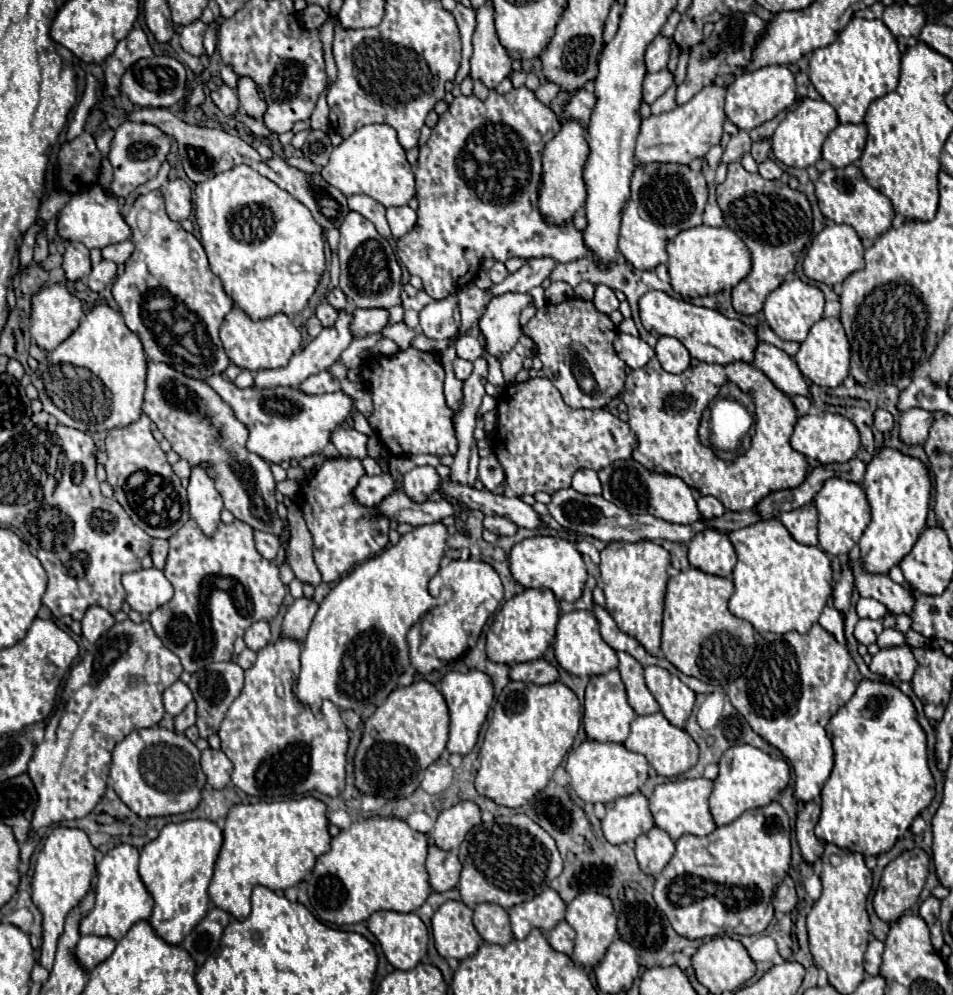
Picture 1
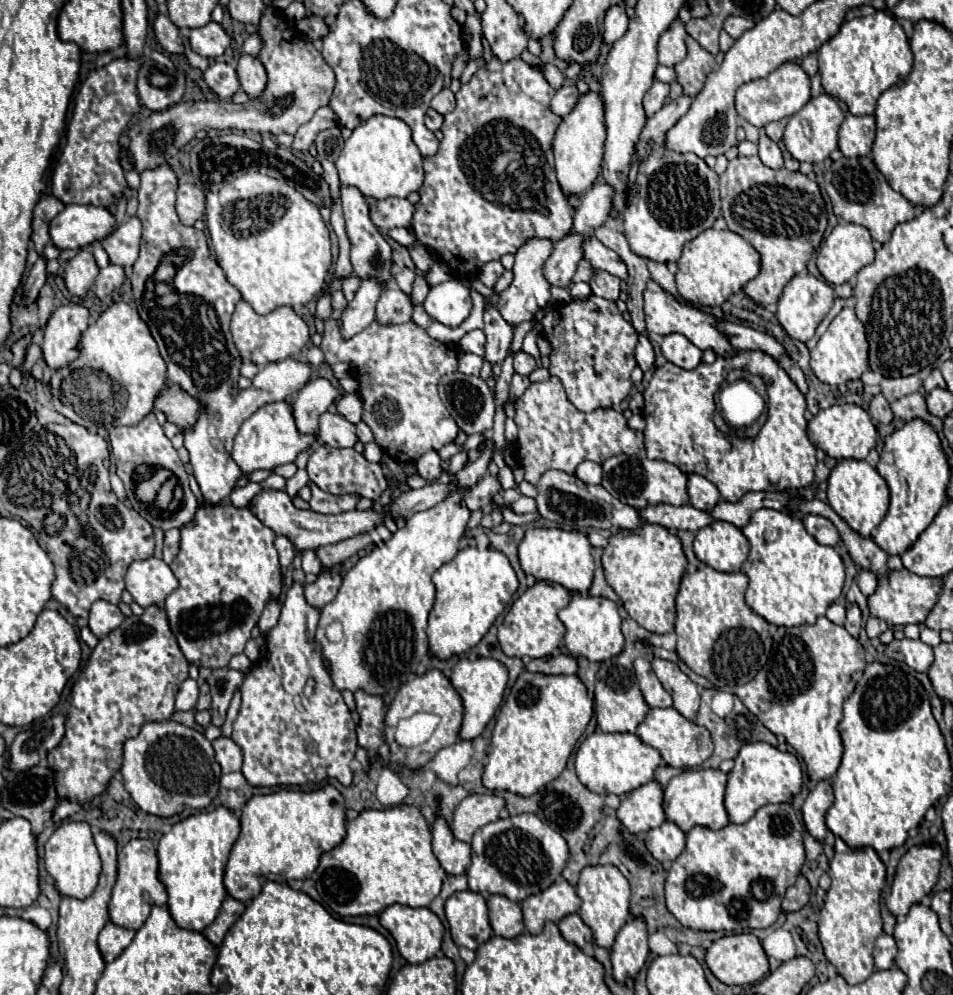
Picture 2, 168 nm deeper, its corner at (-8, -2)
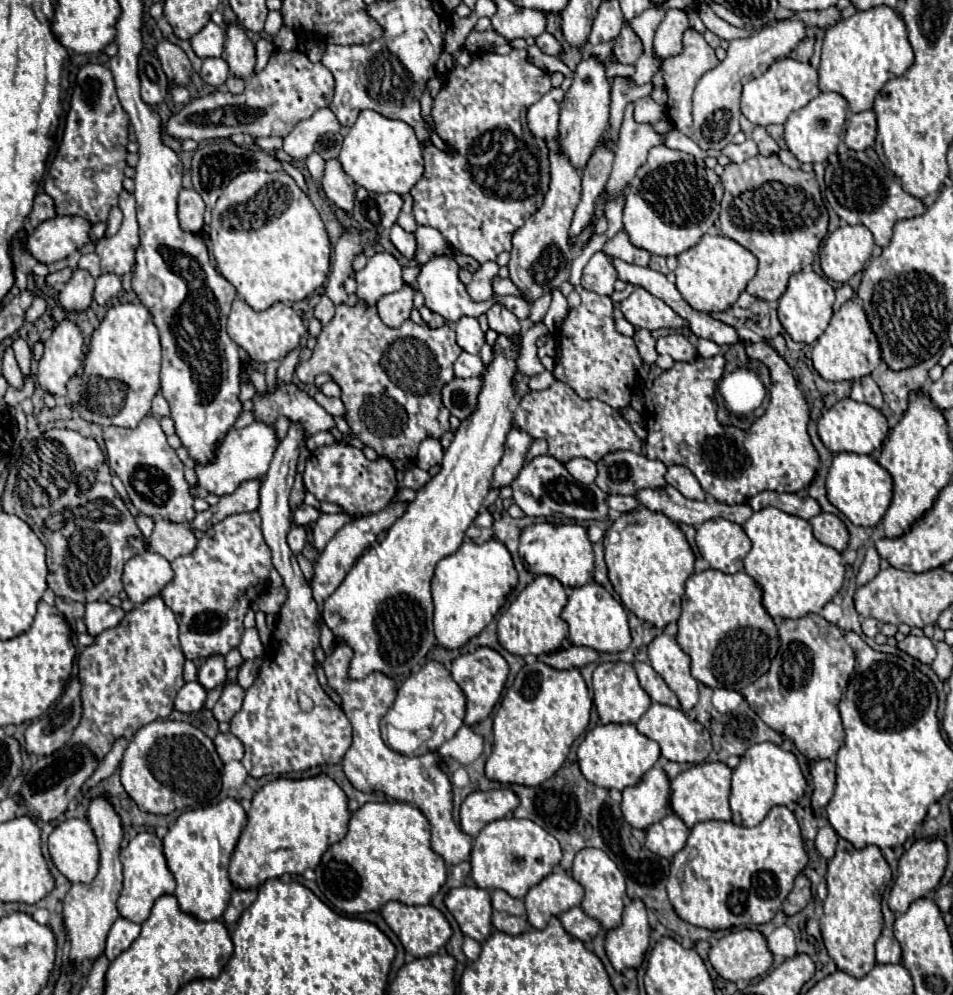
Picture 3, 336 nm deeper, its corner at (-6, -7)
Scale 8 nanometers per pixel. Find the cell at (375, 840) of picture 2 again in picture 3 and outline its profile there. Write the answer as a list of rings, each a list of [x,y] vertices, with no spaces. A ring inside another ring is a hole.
[[[402,801],[364,803],[352,813],[346,837],[334,843],[322,855],[316,867],[316,883],[326,901],[336,911],[348,915],[380,911],[388,901],[400,901],[406,905],[428,905],[446,883],[446,863],[430,847],[430,823],[420,809]]]

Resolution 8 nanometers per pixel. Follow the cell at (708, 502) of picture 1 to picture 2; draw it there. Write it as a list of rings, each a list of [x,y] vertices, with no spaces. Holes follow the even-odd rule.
[[[700,474],[688,476],[688,494],[690,494],[690,504],[706,512],[710,512],[720,502],[718,488]]]

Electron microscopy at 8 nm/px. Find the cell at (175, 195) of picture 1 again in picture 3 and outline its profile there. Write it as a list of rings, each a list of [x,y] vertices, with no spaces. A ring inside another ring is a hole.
[[[182,189],[178,197],[178,219],[184,231],[198,233],[204,223],[204,201],[194,189]]]

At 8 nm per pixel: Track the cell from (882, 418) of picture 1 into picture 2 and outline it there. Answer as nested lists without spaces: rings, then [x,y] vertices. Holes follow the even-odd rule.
[[[882,394],[872,398],[872,402],[870,402],[870,416],[872,416],[872,420],[876,420],[880,424],[890,424],[894,420],[894,414],[892,414],[892,410],[888,406],[888,400]]]

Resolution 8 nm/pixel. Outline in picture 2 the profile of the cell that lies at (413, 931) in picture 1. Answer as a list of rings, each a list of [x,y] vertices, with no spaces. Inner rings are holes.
[[[388,906],[386,910],[382,910],[378,914],[380,924],[392,934],[392,938],[396,940],[396,948],[400,952],[400,956],[410,962],[410,964],[422,964],[424,960],[436,956],[440,952],[440,944],[442,944],[442,934],[444,934],[444,926],[438,920],[438,916],[434,912],[430,912],[428,908],[410,908],[410,906]]]

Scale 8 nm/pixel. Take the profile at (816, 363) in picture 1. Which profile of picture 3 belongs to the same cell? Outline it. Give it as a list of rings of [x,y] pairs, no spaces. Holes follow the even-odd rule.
[[[852,299],[832,315],[828,329],[812,347],[812,361],[820,377],[826,381],[856,381],[870,375],[882,363],[882,349],[878,349],[878,339],[874,337],[860,303],[854,303]]]

